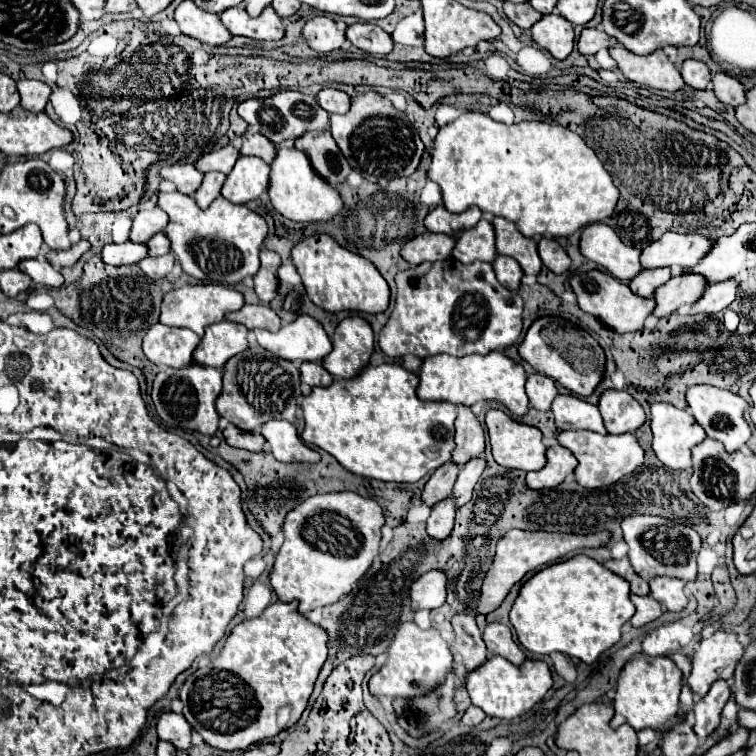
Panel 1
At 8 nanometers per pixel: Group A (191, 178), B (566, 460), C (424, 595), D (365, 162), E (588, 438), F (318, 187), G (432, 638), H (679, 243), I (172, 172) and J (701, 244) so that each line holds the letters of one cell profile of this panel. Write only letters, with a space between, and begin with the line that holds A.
A I
B
C
D
E
F
G
H J

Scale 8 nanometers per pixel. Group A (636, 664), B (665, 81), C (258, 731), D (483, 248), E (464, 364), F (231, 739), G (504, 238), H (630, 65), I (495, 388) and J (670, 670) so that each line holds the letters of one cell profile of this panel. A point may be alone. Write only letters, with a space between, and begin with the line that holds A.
A J
B H
C F
D
E I
G

